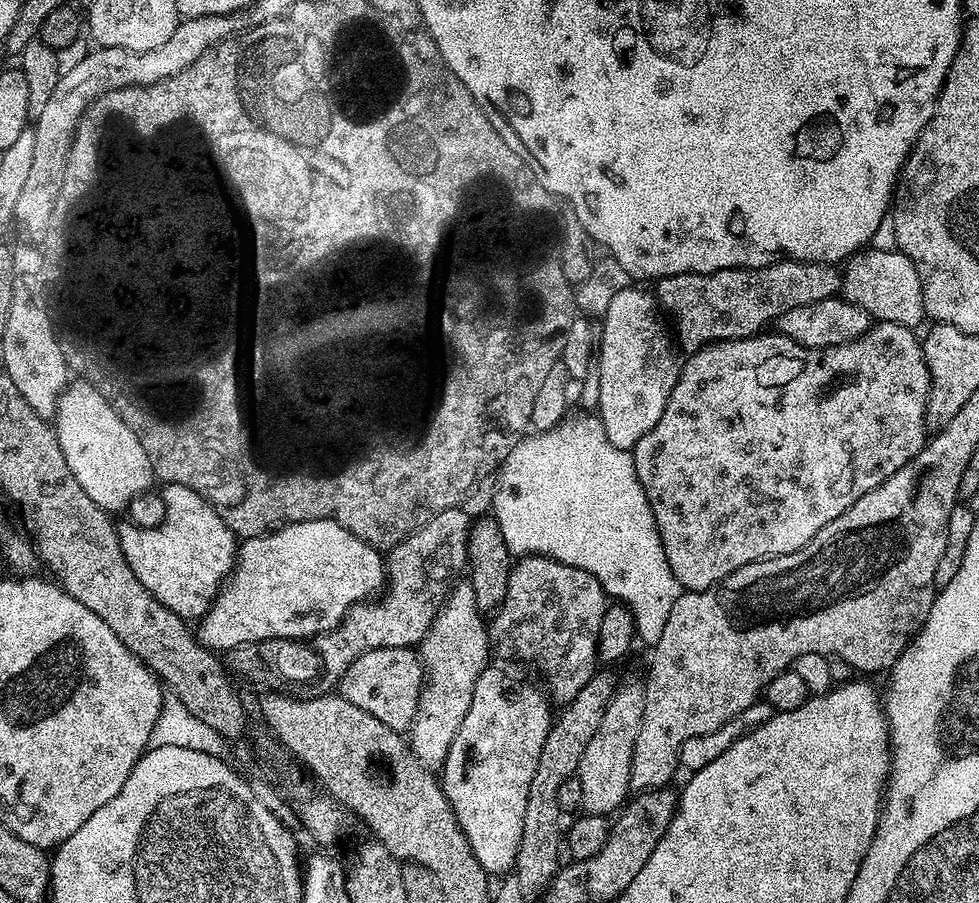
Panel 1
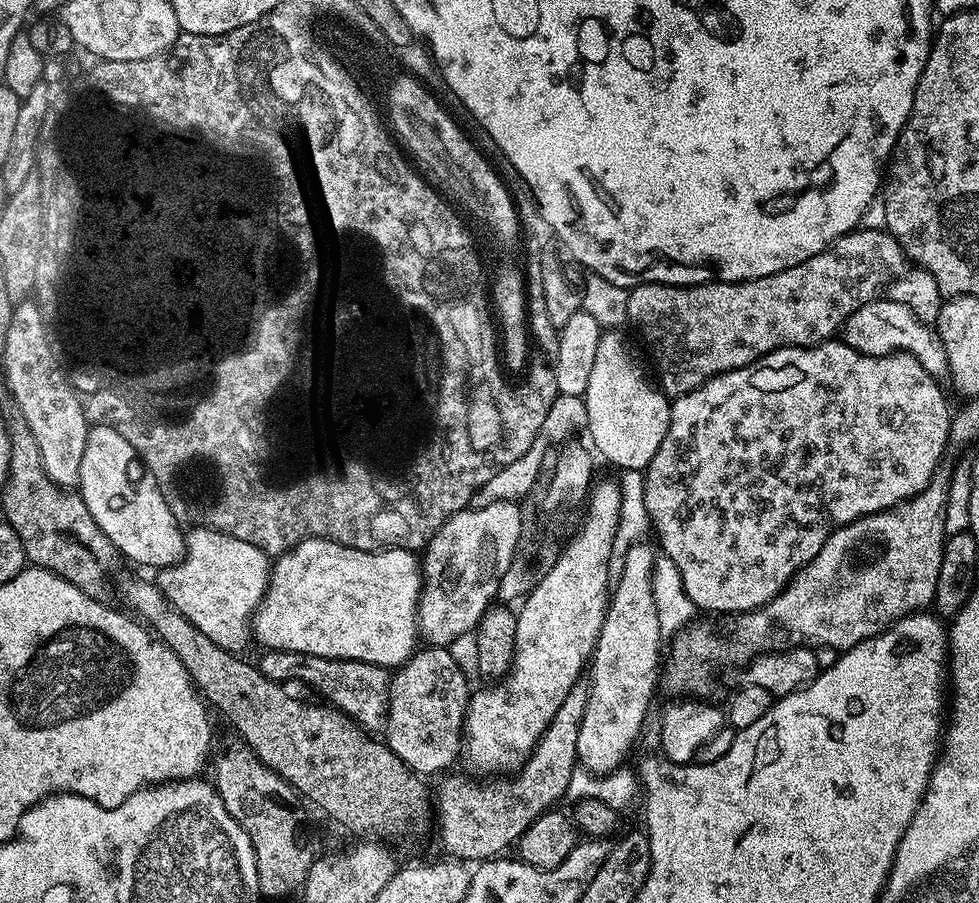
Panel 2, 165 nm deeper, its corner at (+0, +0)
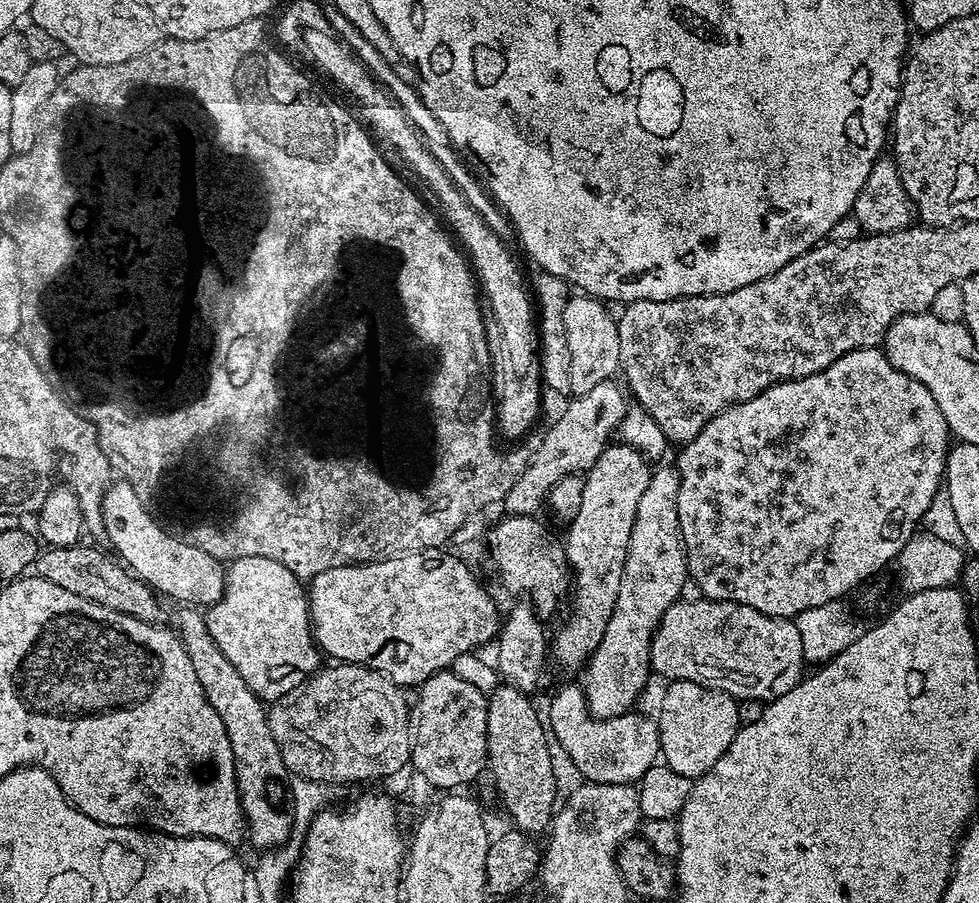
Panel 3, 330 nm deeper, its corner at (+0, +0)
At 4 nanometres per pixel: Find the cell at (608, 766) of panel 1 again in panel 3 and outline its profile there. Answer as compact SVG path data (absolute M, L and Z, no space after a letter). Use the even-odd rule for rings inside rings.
M675 467L651 469L652 477L650 482L646 482L646 490L642 494L642 498L638 501L638 510L634 514L634 530L630 530L630 546L626 554L626 566L622 570L622 586L618 586L618 602L614 602L614 614L610 614L610 622L606 622L606 634L602 634L602 642L598 646L598 650L594 650L591 660L586 665L586 673L588 672L588 681L583 681L582 691L588 699L588 710L593 716L597 716L600 720L606 718L614 718L621 716L623 712L629 711L633 707L632 704L640 696L640 691L648 684L648 676L652 672L652 639L656 633L656 629L660 626L662 614L666 614L666 610L670 610L670 606L681 599L680 591L686 581L690 579L688 574L688 559L684 553L684 543L680 537L680 527L678 526L678 486L680 485L680 476L676 473Z

